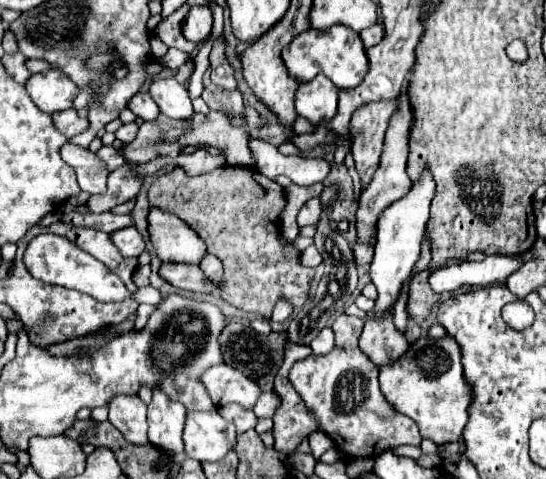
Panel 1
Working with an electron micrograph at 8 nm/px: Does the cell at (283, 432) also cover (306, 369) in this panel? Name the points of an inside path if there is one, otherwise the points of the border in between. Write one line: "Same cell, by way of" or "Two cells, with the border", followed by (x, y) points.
Two cells, with the border (313, 354), (306, 357), (306, 359), (298, 361), (289, 372), (289, 380), (294, 386), (295, 392), (300, 394), (306, 407), (311, 409), (312, 412)

